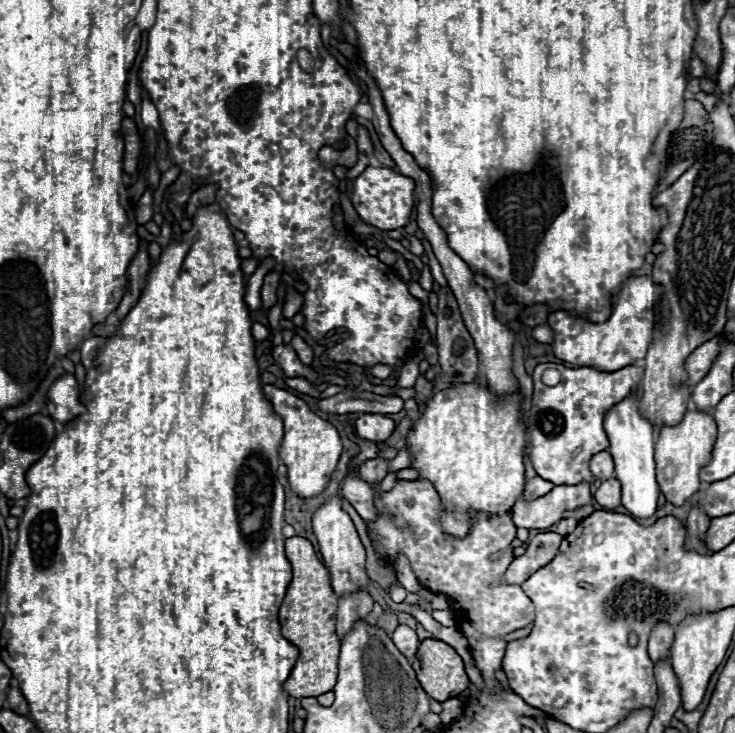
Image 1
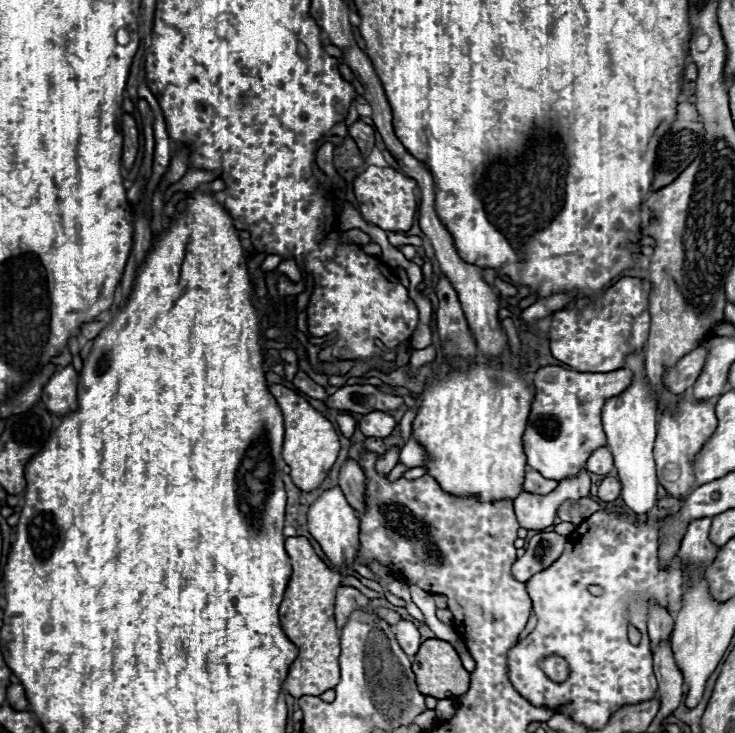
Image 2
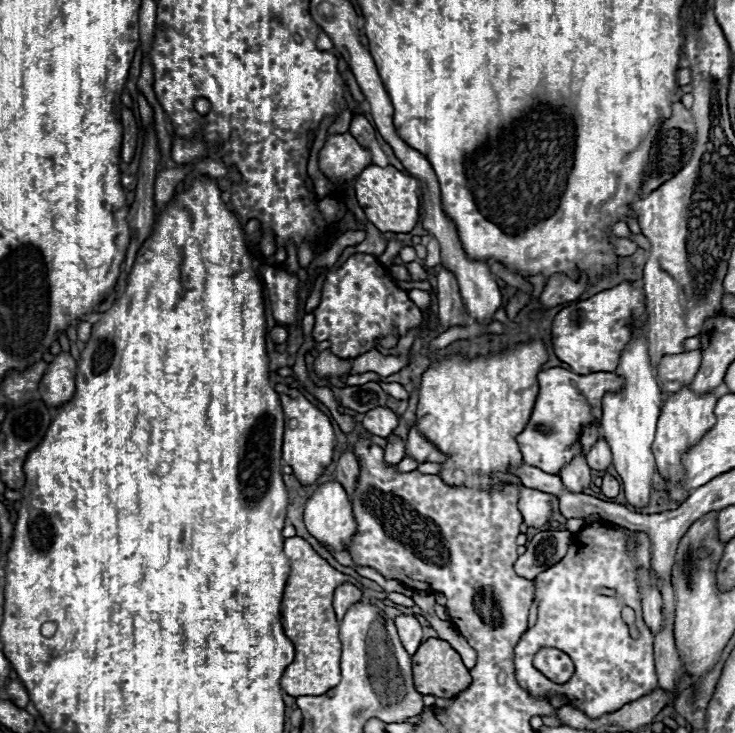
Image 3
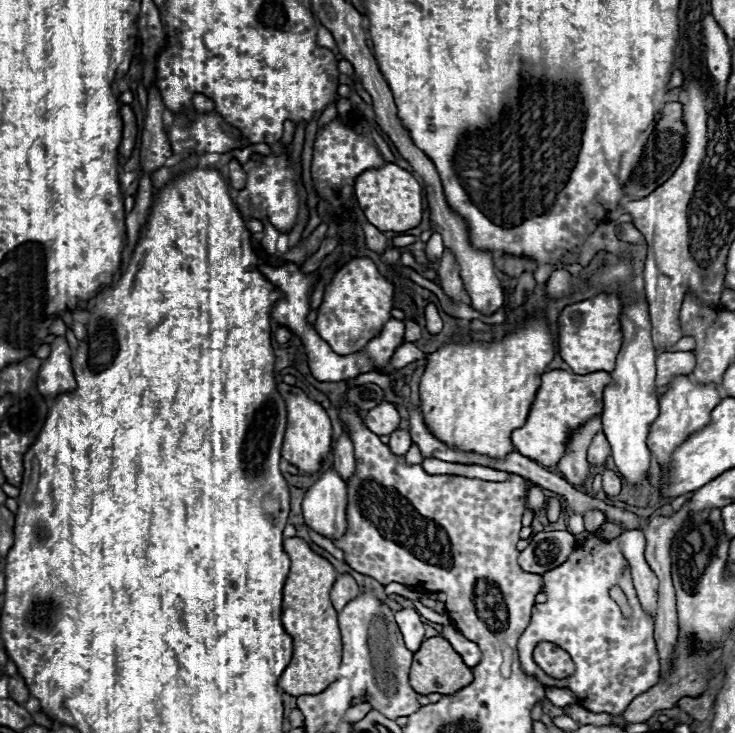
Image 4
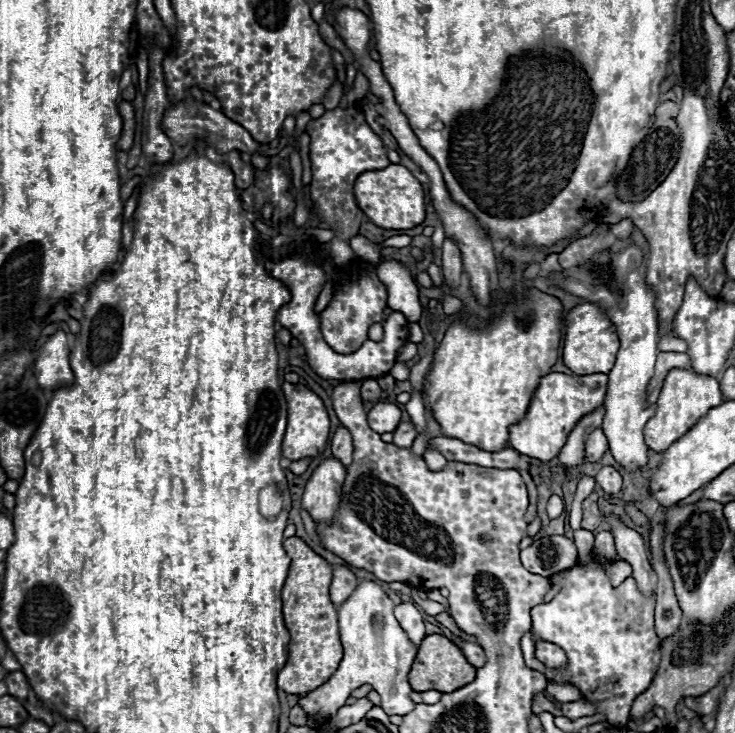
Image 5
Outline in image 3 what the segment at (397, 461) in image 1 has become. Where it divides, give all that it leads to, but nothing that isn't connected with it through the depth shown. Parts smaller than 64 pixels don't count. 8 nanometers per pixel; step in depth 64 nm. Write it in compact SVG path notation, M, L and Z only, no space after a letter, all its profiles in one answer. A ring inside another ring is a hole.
M416 424L410 426L408 440L406 440L406 456L414 456L420 464L422 462L446 462L446 454L442 454L428 438L424 438Z

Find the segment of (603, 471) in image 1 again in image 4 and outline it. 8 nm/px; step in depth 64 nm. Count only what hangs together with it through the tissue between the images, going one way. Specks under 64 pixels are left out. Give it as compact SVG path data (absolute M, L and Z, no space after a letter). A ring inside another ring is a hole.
M600 432L592 438L592 444L588 448L588 462L594 466L604 464L604 460L610 456L610 444L606 442L606 436Z

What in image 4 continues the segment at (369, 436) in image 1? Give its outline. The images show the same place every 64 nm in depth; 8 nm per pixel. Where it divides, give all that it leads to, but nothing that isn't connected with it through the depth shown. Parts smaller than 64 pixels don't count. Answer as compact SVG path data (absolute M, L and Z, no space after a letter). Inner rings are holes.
M382 402L378 404L376 408L372 408L368 414L366 414L366 426L378 434L378 436L384 436L384 434L392 434L398 424L400 424L400 414L398 410L394 408L394 404L390 402Z

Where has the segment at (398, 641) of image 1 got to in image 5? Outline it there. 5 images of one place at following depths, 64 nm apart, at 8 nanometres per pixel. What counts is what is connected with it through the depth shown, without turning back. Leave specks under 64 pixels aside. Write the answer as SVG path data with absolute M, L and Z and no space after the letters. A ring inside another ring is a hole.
M402 602L402 604L398 604L394 608L394 614L396 614L400 626L410 636L410 640L414 644L420 644L422 638L426 636L426 632L424 632L424 618L422 618L420 608L414 602Z

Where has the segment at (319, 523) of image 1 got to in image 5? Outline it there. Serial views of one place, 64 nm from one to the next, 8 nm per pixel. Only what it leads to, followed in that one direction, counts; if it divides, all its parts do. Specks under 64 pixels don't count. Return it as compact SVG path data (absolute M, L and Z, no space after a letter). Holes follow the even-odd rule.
M326 458L314 468L304 488L302 508L308 510L316 522L334 518L342 494L344 476L346 476L346 468L336 458Z

